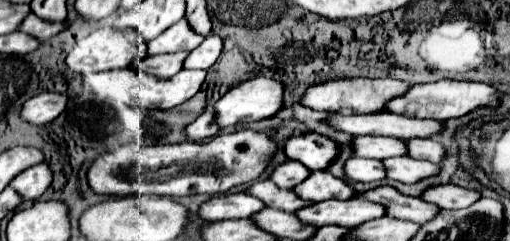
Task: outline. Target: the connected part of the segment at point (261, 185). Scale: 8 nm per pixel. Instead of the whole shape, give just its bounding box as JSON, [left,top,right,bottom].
[247,180,313,212]

